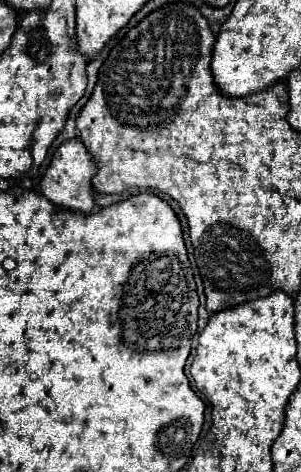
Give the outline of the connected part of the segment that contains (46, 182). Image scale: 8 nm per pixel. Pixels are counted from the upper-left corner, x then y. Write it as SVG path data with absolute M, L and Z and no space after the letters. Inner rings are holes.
M77 138L67 140L53 152L51 164L41 180L41 192L57 206L67 206L67 208L73 208L77 212L89 214L95 208L93 186L91 186L91 178L95 176L95 170L97 170L97 164L91 158L89 150L83 146L83 142Z

